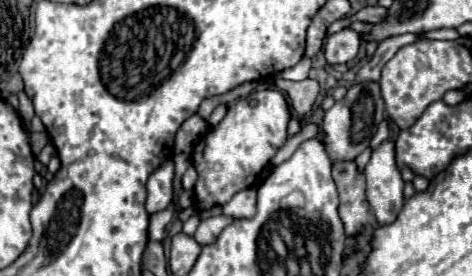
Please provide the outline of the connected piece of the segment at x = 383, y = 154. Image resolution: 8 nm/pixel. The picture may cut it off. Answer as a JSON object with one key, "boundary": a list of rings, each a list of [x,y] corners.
{"boundary":[[[385,139],[365,165],[367,201],[375,211],[377,223],[393,223],[399,215],[403,199],[403,179],[395,163],[395,141]]]}

